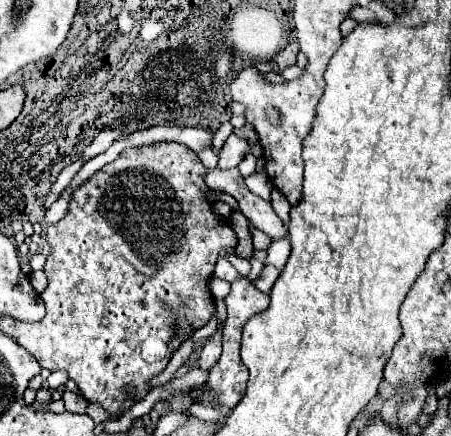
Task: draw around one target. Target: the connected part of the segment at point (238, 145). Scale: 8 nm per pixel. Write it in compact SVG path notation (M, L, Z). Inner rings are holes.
M231 134L219 152L219 168L235 168L247 156L247 152L249 144L243 138Z

